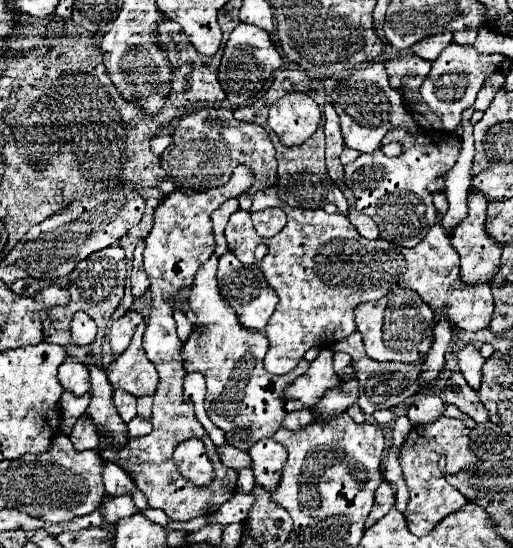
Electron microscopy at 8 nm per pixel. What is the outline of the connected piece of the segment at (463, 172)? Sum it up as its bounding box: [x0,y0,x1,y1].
[442,108,474,228]

